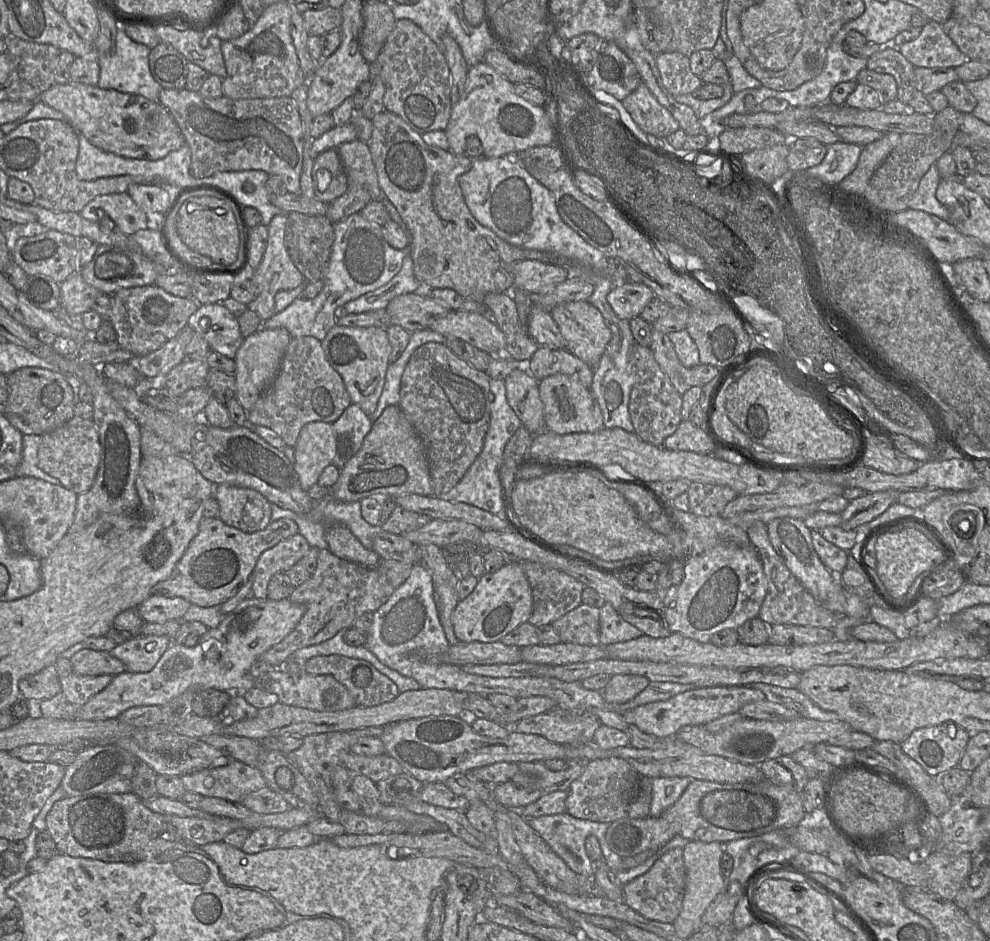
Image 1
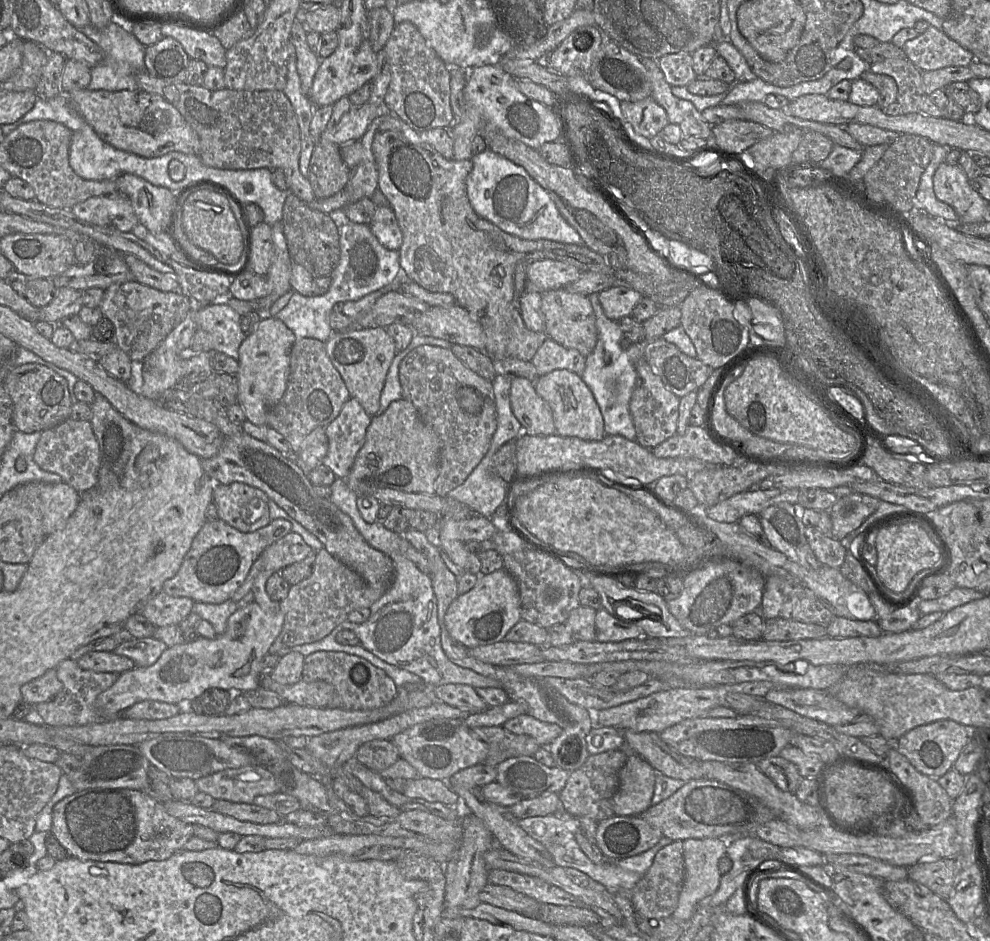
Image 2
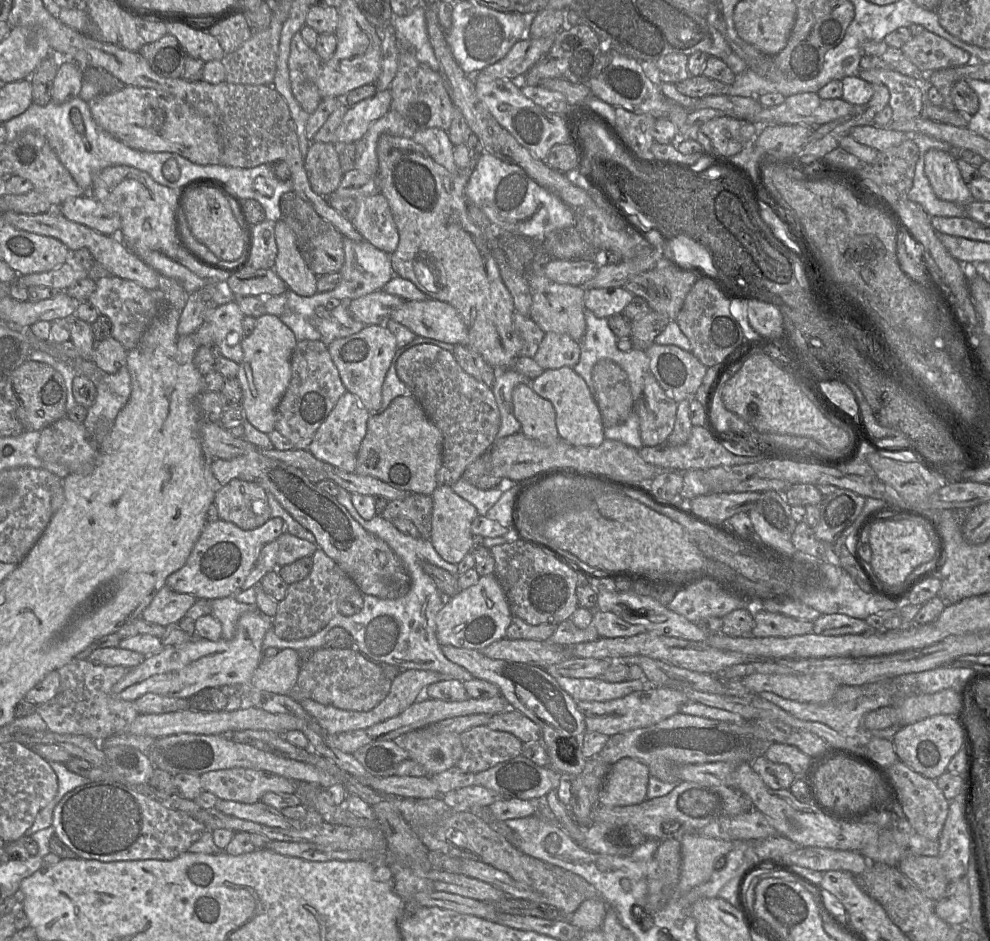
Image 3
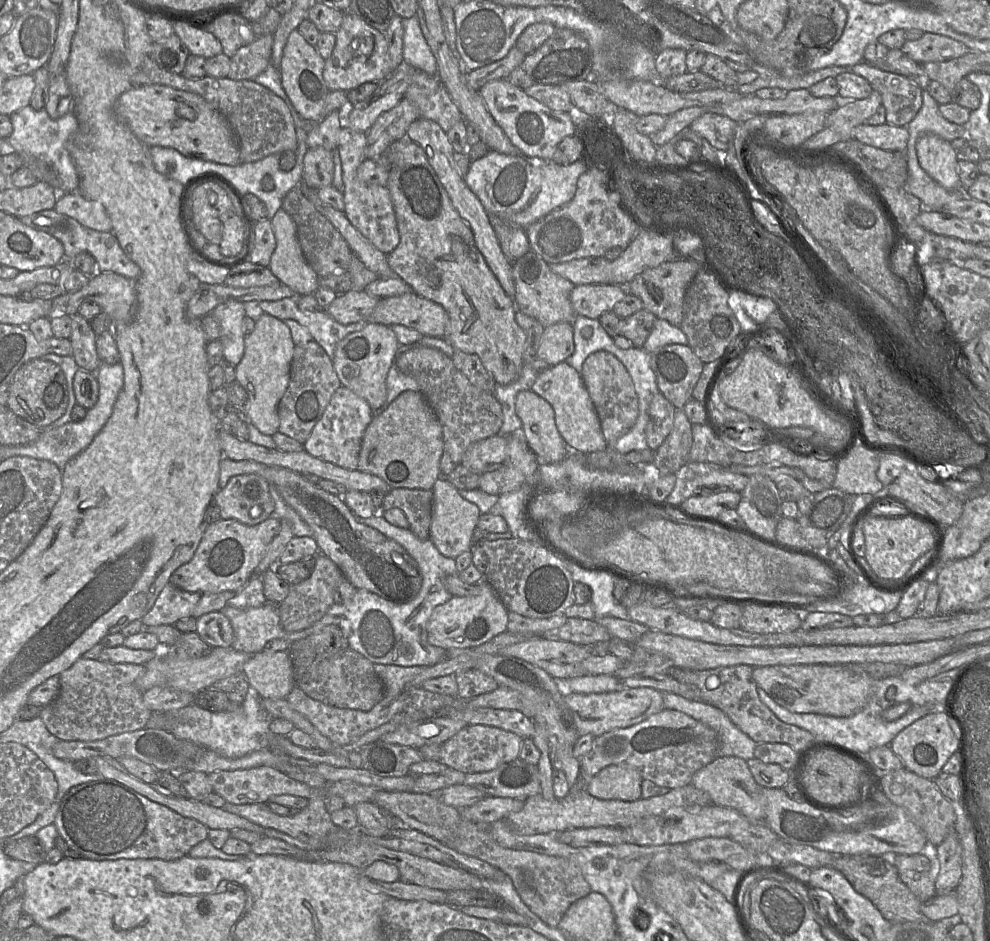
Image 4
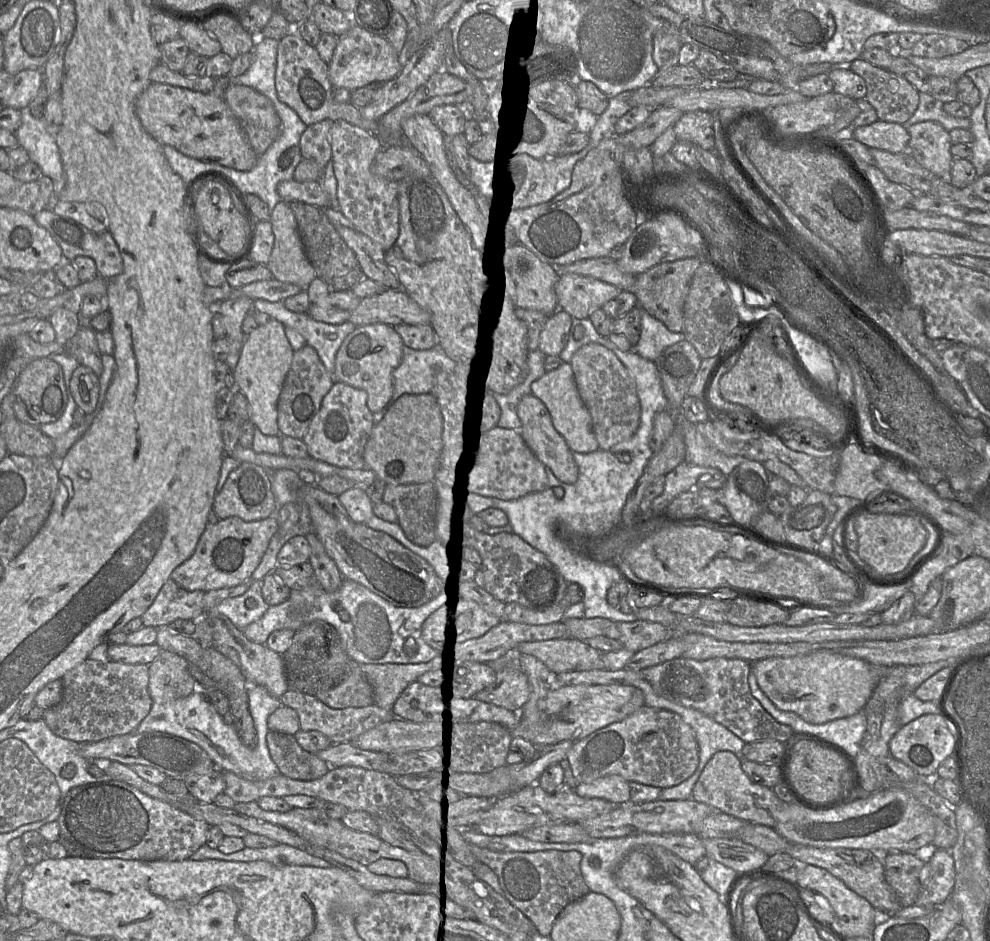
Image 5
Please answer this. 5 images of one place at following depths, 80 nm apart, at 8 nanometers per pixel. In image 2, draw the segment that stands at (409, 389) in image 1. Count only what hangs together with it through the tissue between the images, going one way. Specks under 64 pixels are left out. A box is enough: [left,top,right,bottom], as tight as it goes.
[399,345,497,497]

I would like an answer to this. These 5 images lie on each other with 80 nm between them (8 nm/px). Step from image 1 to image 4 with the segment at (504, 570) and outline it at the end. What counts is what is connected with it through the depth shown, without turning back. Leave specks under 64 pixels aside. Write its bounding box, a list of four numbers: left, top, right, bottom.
[427,580,508,651]

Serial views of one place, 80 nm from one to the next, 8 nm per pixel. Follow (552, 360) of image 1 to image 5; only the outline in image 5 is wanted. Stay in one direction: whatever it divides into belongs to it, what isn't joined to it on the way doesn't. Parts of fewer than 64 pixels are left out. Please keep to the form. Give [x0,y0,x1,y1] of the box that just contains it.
[538,309,573,356]

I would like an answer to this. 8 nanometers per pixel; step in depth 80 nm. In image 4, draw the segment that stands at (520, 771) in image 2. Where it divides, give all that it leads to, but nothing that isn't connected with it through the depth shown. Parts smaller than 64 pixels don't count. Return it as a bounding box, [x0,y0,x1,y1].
[463,757,541,800]

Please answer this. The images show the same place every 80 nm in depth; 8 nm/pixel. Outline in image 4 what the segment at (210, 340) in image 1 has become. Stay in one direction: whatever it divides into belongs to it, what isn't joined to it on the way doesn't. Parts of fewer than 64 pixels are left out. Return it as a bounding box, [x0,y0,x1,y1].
[211,301,246,366]

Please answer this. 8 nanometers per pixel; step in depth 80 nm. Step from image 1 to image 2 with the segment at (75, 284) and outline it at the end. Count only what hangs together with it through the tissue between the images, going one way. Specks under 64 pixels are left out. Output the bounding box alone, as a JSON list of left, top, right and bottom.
[40,287,83,325]

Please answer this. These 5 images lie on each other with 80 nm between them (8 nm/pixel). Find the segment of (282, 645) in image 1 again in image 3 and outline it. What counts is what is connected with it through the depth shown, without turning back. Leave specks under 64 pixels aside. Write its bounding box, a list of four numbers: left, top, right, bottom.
[273,547,360,640]

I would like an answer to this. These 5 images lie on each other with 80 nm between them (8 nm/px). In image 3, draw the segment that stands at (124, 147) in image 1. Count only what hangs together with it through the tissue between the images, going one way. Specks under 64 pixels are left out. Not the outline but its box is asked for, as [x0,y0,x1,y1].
[89,85,220,164]

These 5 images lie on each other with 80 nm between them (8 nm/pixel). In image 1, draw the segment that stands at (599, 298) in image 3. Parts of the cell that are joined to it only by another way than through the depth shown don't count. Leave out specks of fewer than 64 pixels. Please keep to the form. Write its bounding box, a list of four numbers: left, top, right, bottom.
[606,282,654,320]

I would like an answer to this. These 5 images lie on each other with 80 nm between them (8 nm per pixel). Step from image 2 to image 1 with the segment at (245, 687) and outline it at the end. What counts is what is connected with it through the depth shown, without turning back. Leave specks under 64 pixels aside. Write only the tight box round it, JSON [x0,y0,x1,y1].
[75,598,306,720]

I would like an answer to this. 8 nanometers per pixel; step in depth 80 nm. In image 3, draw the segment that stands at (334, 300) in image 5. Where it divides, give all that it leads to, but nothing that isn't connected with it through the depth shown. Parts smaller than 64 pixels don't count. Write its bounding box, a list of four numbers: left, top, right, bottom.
[349,290,405,325]

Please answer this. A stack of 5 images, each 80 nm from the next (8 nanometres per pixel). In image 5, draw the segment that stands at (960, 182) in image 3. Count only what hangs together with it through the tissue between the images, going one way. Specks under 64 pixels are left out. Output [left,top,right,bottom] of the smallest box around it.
[907,121,954,179]

